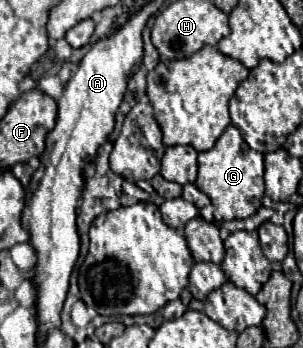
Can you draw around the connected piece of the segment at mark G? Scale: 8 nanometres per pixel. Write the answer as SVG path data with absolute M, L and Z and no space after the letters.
M227 126L215 146L199 154L199 176L195 186L211 198L217 222L249 218L261 208L261 198L265 194L263 154L249 148L239 128Z

